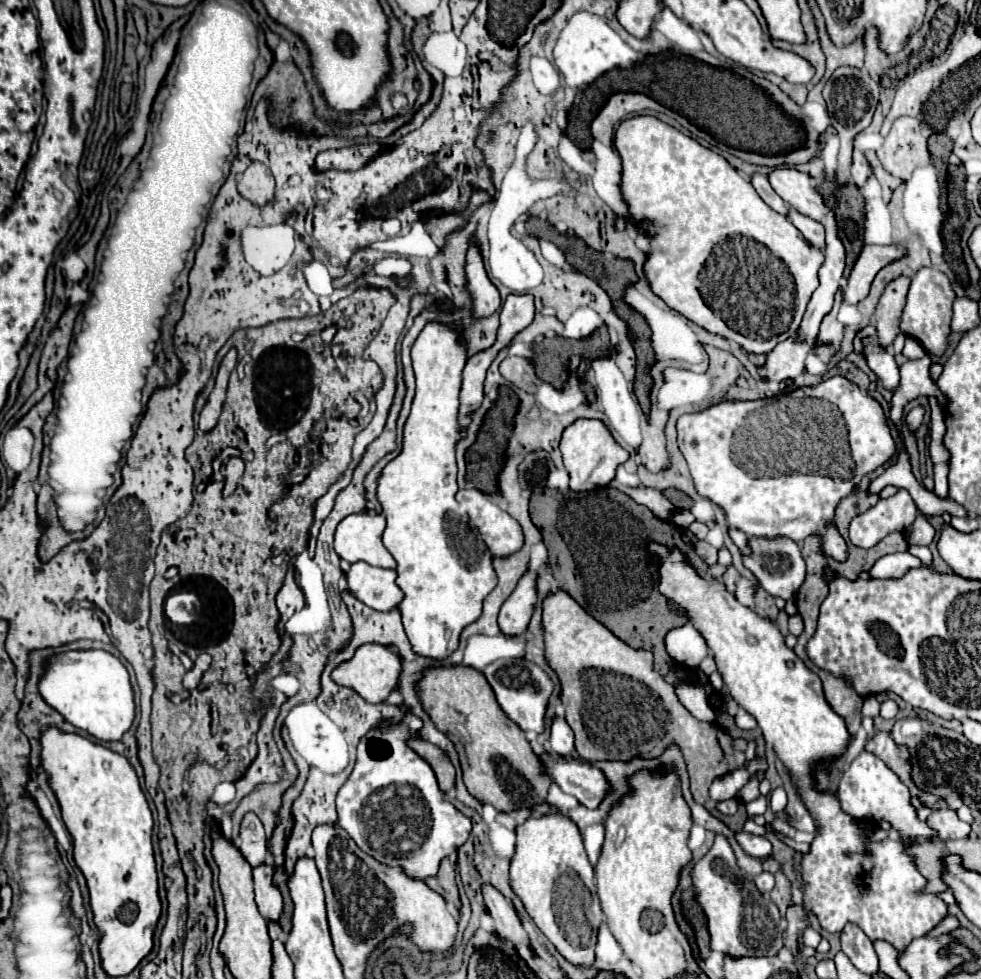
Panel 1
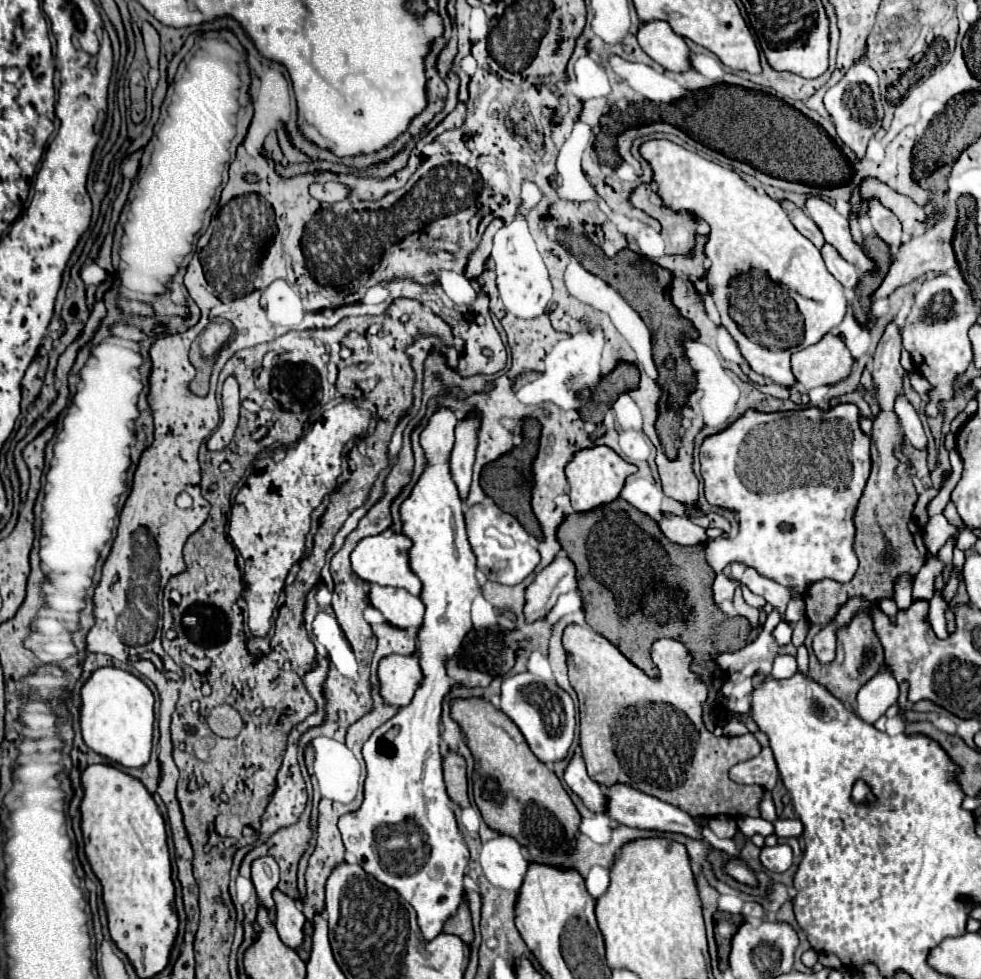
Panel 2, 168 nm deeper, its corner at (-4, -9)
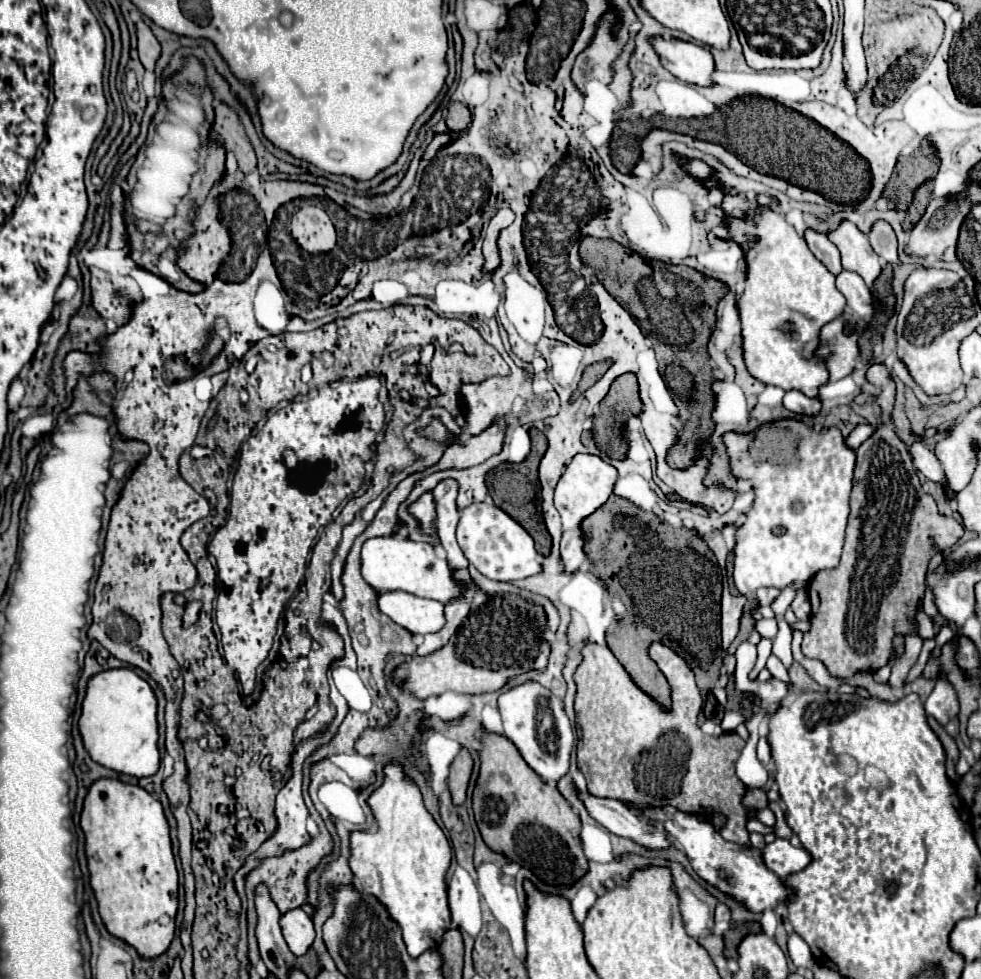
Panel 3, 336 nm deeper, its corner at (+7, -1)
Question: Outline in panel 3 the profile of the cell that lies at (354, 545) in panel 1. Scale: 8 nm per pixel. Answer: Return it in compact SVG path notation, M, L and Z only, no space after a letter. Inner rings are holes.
M397 535L367 539L361 547L361 575L375 591L407 591L417 597L435 599L447 603L461 593L461 587L453 581L445 557L429 543L401 539Z

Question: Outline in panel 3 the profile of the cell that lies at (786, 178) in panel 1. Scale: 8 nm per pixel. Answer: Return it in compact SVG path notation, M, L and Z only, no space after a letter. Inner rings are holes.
M843 219L837 229L827 233L827 237L839 249L841 265L849 271L859 273L863 281L871 287L883 269L883 261L873 251L867 235L861 233L851 221Z

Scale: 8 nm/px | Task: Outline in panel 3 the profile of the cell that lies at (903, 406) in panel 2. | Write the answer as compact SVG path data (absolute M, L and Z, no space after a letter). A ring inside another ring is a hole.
M915 439L911 445L909 445L909 453L913 457L913 463L915 467L931 481L937 481L941 483L941 487L945 487L945 473L943 473L943 467L939 463L939 459L929 451L929 447L923 443L923 439Z

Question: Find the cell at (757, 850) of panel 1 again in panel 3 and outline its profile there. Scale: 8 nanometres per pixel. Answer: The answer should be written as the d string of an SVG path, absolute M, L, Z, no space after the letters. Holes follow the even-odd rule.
M775 839L773 843L767 843L763 847L763 861L775 875L787 877L805 869L811 857L803 847L793 847L787 839Z

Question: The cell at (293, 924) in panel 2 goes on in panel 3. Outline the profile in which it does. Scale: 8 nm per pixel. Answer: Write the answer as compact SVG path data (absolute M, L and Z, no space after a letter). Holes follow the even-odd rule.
M301 907L283 913L279 917L279 925L281 925L283 937L285 937L287 945L289 945L289 951L293 955L303 955L309 949L309 945L313 943L313 939L315 939L313 923L311 923L309 915Z

